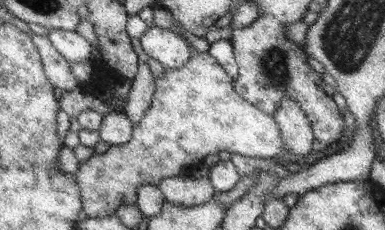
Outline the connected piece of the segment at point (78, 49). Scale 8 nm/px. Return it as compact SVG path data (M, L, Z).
M59 29L49 30L46 37L67 62L87 62L92 53L89 41L83 39L75 31L62 31Z

